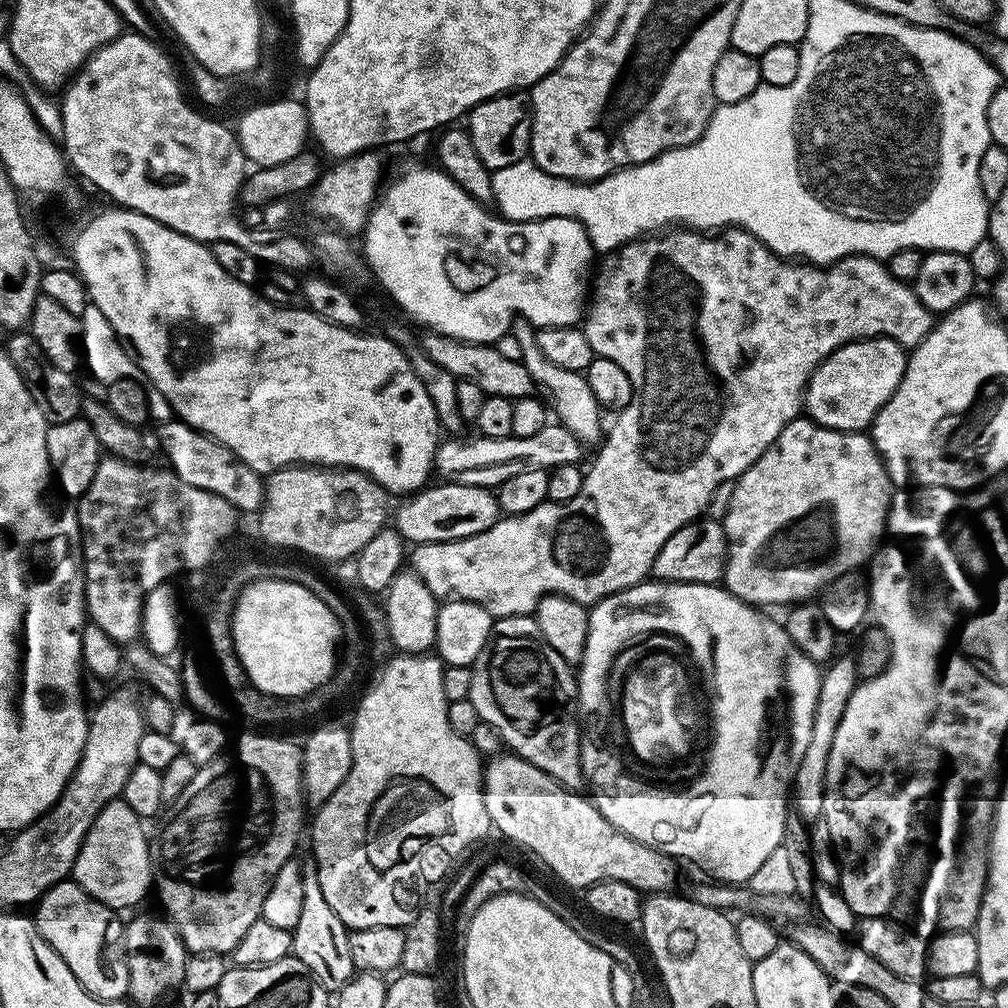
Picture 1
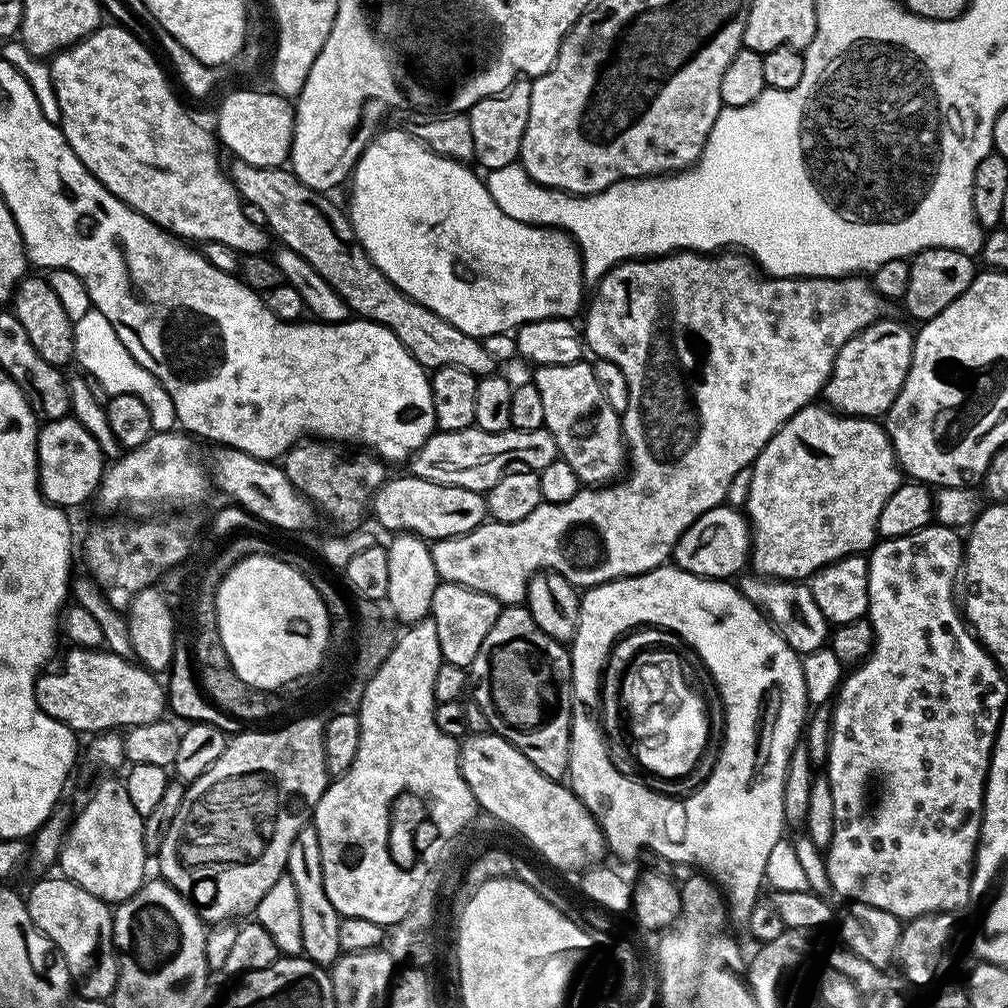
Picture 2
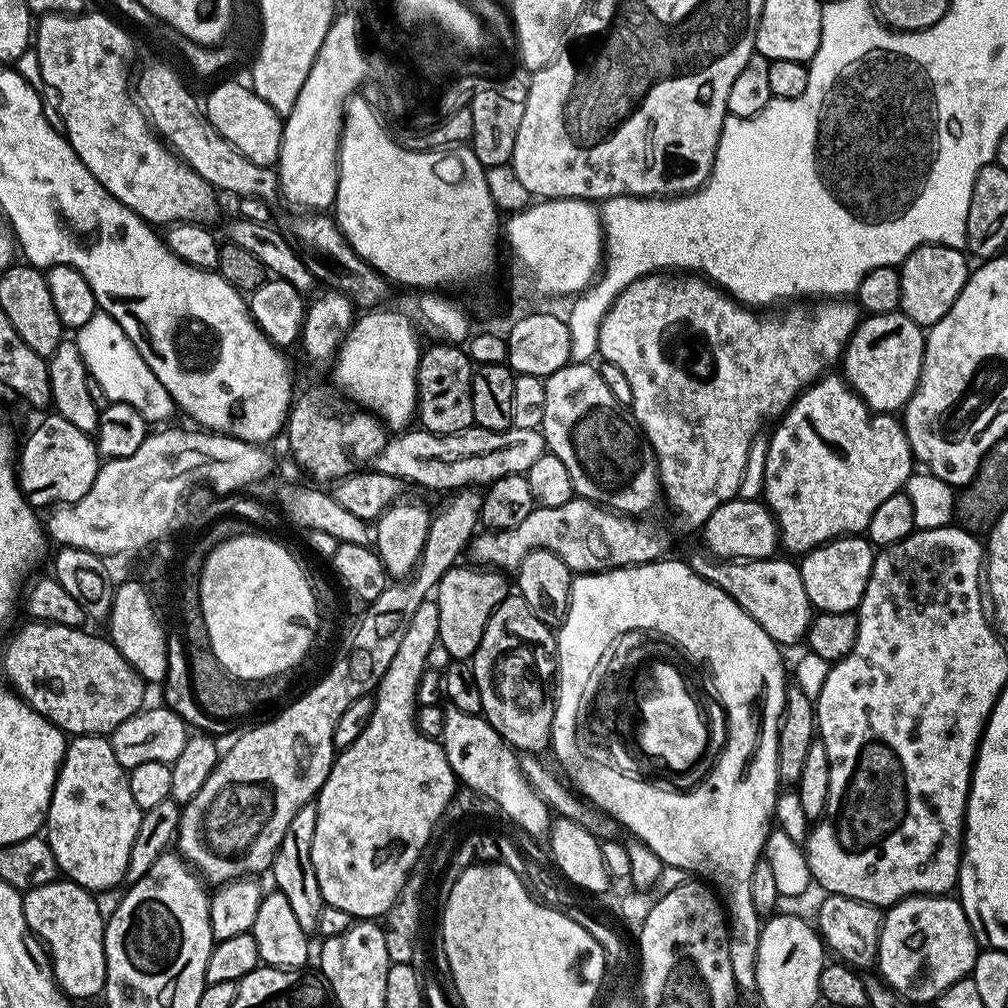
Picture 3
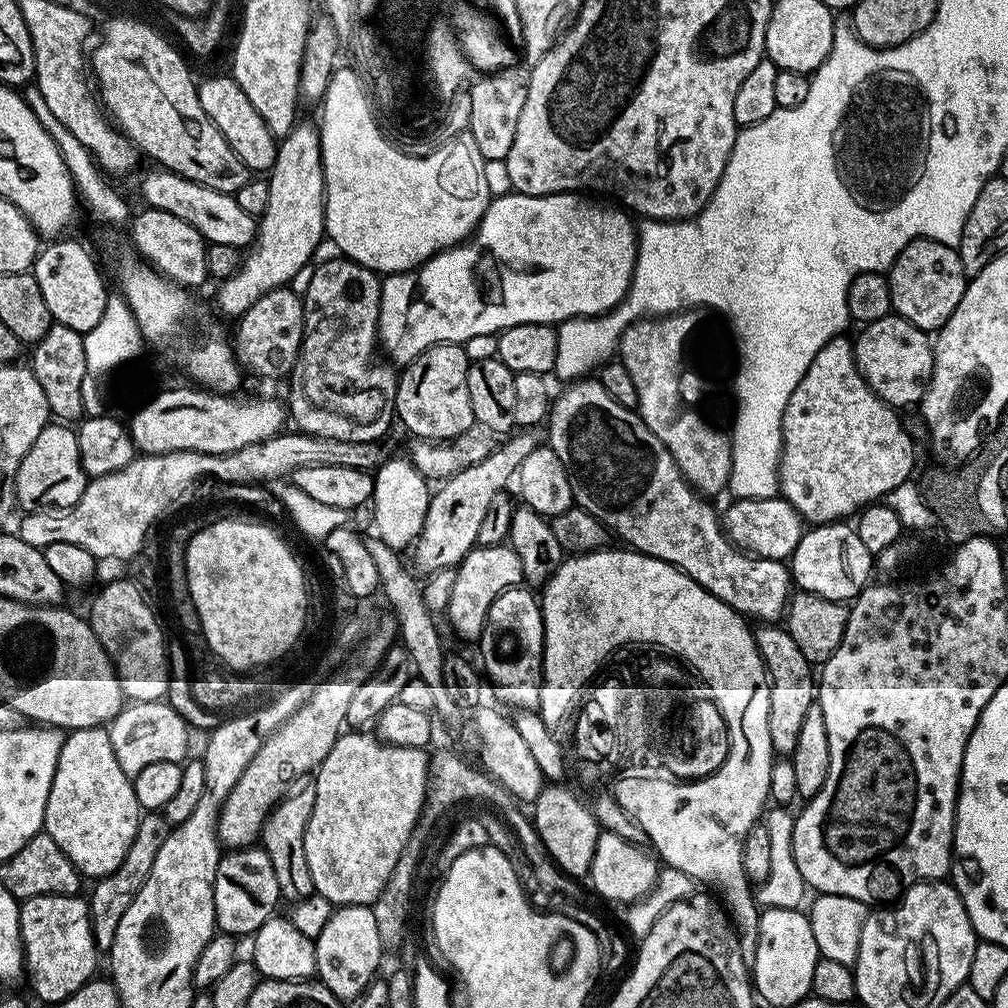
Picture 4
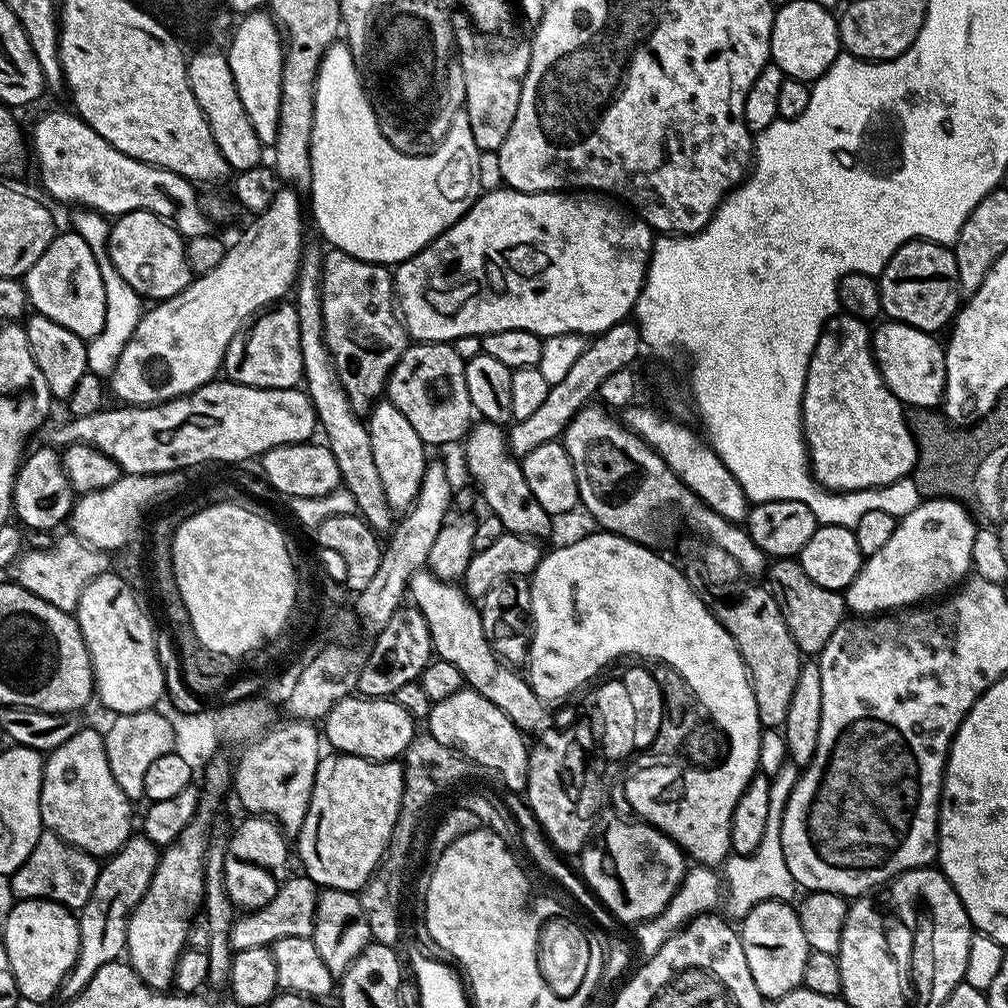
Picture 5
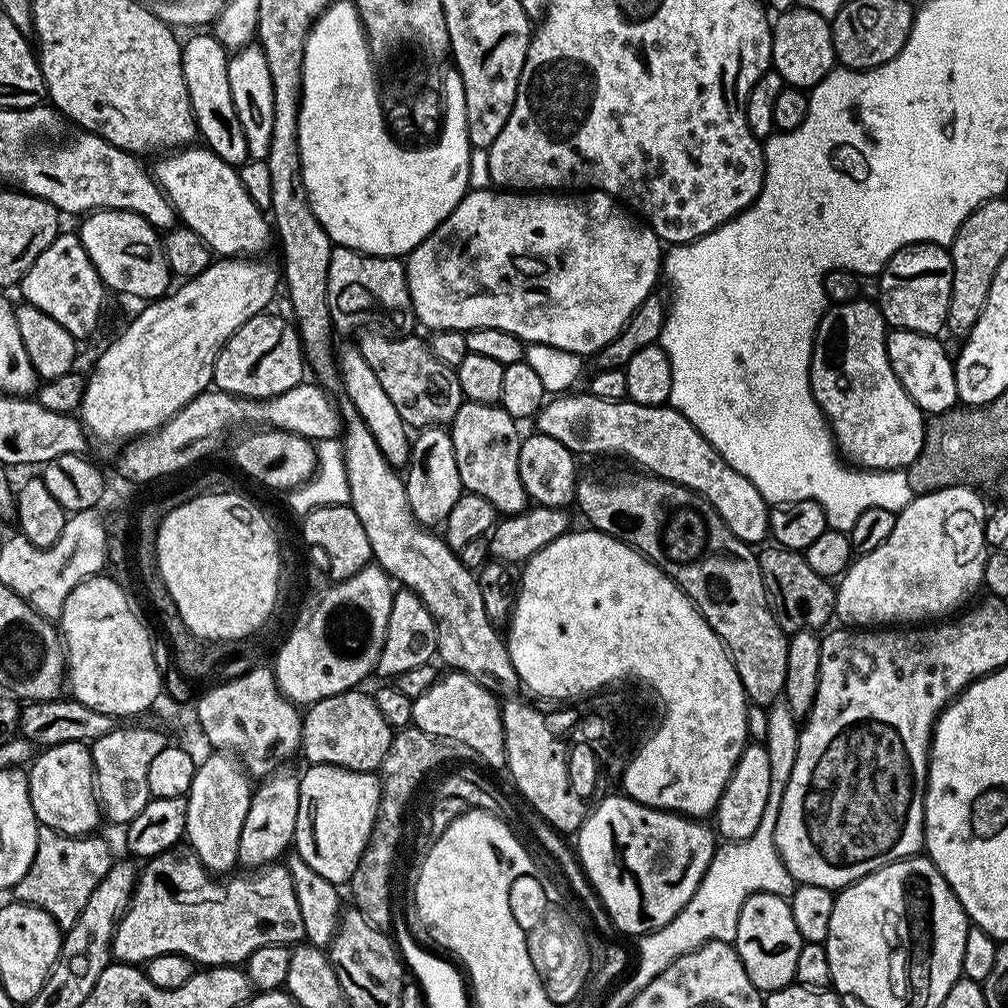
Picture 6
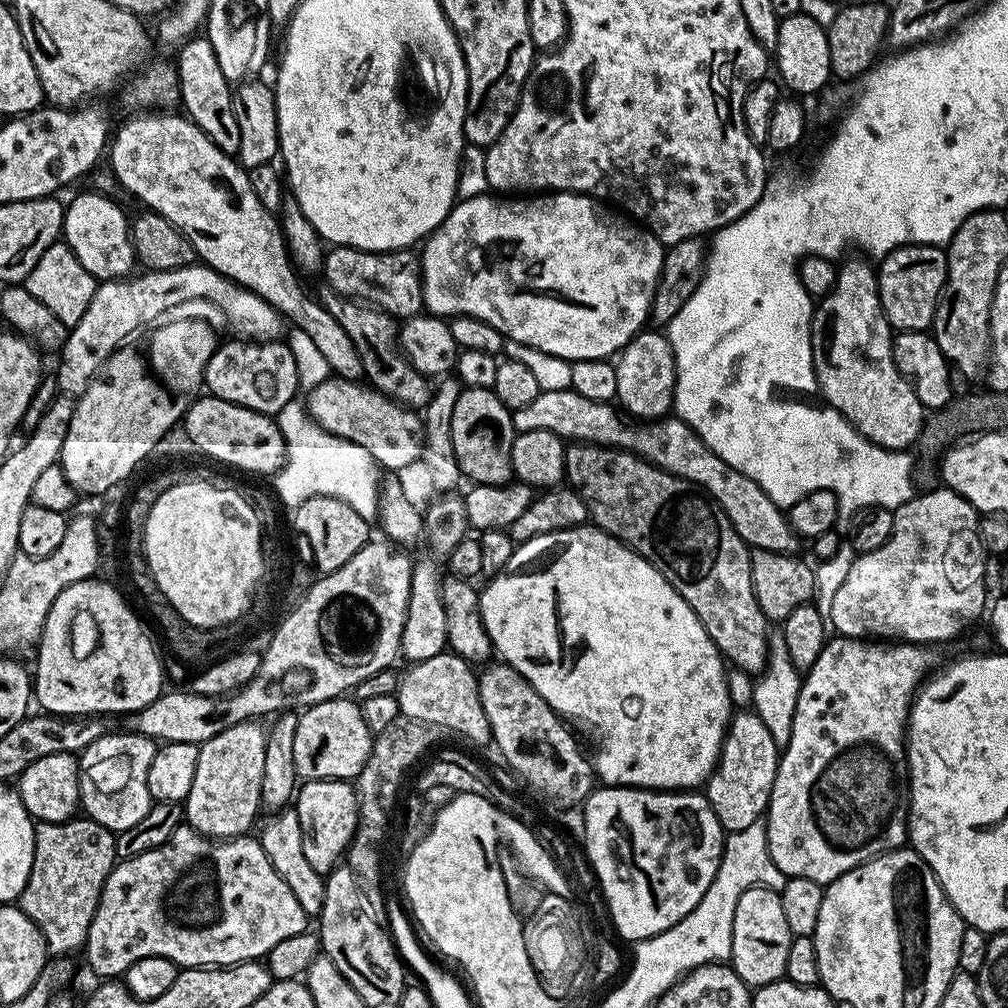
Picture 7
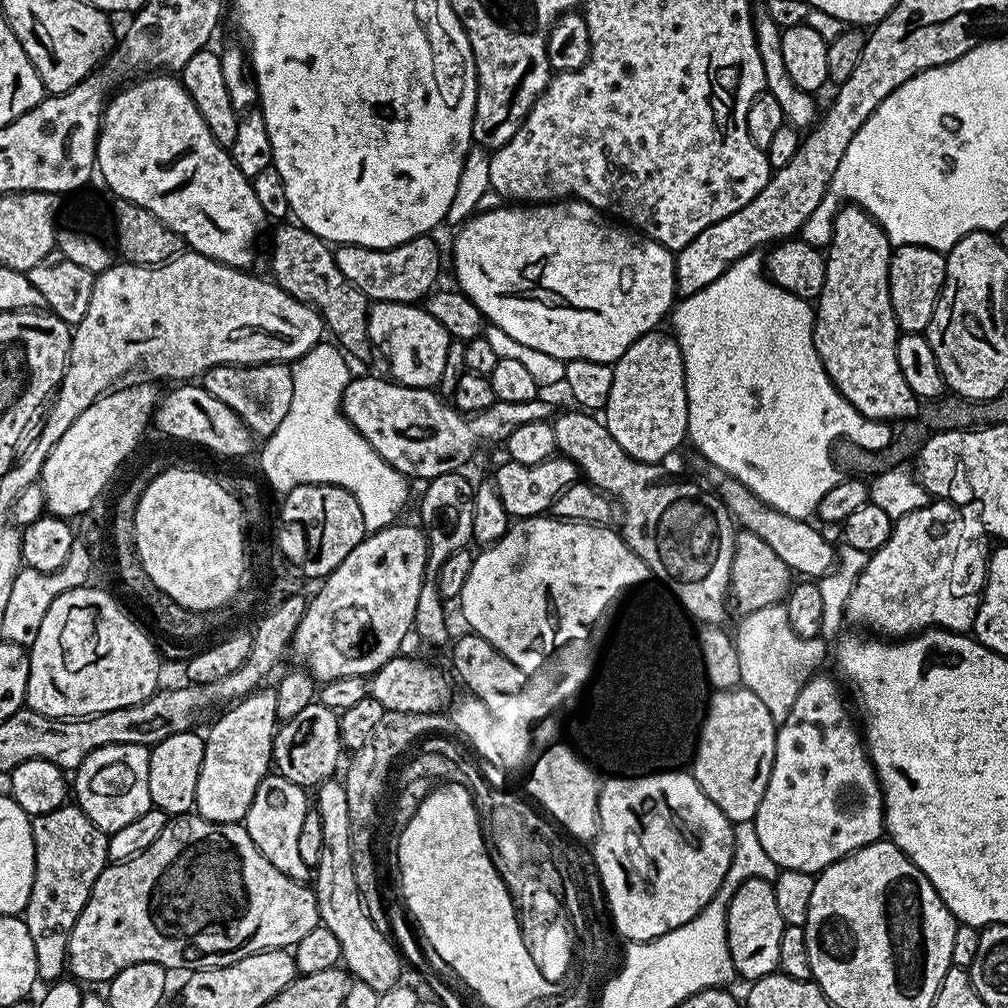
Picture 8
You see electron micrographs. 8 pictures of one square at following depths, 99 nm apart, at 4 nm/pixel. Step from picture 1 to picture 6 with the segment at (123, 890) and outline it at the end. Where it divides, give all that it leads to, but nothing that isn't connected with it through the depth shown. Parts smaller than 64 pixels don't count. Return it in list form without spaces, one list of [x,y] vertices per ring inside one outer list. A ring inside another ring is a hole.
[[[70,741],[45,747],[33,759],[28,773],[28,789],[30,790],[30,806],[36,815],[37,825],[53,828],[67,836],[87,836],[95,833],[102,821],[102,809],[99,800],[96,799],[96,775],[92,765],[91,747],[82,741]]]

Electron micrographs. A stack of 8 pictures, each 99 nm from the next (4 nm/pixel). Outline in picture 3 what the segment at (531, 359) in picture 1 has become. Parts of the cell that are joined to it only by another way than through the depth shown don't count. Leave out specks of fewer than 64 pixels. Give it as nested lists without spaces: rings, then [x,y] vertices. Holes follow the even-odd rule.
[[[569,362],[562,370],[554,370],[554,374],[543,377],[543,381],[546,410],[542,413],[539,429],[544,434],[547,451],[566,465],[573,493],[581,500],[619,512],[621,516],[647,517],[647,512],[662,500],[660,463],[654,450],[648,447],[636,417],[614,398],[614,394],[610,394],[606,382],[602,382],[599,367],[592,362]]]

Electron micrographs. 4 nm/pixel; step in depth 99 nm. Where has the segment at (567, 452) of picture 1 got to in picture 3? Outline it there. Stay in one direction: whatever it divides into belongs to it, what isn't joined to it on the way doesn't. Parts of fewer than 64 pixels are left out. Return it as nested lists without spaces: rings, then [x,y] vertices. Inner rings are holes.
[[[470,427],[458,434],[439,436],[433,432],[423,430],[404,430],[393,435],[384,445],[374,461],[375,471],[390,474],[395,480],[412,484],[421,484],[424,488],[437,488],[447,493],[449,490],[459,490],[473,486],[487,486],[493,484],[498,478],[510,474],[527,474],[530,466],[538,462],[538,458],[546,455],[544,434],[539,428],[507,428],[504,432],[495,432],[485,428]]]

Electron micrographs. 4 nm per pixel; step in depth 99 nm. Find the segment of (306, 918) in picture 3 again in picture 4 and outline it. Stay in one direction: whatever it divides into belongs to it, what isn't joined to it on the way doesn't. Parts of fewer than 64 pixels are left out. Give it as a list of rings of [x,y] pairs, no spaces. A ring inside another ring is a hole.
[[[312,786],[299,788],[295,789],[296,793],[293,791],[285,795],[265,820],[262,829],[262,847],[270,854],[270,860],[274,862],[274,874],[278,874],[281,897],[285,901],[303,902],[314,892],[310,878],[310,866],[306,863],[306,826],[310,822],[310,814],[314,814],[316,790]]]

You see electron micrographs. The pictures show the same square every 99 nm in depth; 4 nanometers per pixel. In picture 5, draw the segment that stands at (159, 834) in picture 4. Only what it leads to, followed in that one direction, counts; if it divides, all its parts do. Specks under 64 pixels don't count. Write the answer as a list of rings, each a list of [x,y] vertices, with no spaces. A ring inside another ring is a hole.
[[[133,834],[113,856],[101,863],[98,882],[94,882],[90,902],[86,902],[86,906],[78,912],[80,945],[71,974],[60,983],[59,995],[64,1000],[73,1000],[82,990],[86,990],[90,978],[94,978],[102,966],[125,955],[128,946],[128,917],[146,894],[160,861],[160,853],[161,849],[150,842],[150,838]]]

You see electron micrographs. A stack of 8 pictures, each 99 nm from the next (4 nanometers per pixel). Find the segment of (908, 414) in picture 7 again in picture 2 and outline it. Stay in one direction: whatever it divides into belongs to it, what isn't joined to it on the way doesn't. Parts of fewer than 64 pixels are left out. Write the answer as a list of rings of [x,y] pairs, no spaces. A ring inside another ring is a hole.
[[[820,402],[798,410],[772,435],[756,455],[751,472],[746,507],[752,529],[751,571],[773,580],[797,582],[807,581],[818,569],[843,556],[867,553],[878,540],[878,514],[882,514],[886,498],[902,483],[896,451],[883,423],[862,416],[841,416]]]

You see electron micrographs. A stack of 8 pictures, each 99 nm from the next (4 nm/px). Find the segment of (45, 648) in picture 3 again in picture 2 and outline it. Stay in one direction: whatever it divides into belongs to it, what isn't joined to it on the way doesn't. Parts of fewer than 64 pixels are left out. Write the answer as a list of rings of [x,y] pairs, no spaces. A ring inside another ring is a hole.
[[[75,646],[69,647],[68,652],[65,654],[60,666],[56,668],[49,667],[40,673],[36,678],[35,684],[35,701],[38,702],[38,706],[48,717],[54,718],[56,721],[62,722],[72,731],[83,734],[83,732],[88,732],[87,734],[99,734],[104,731],[122,730],[125,728],[132,727],[134,725],[149,725],[150,722],[158,721],[163,719],[167,709],[167,691],[163,686],[163,683],[157,681],[157,675],[151,673],[143,665],[136,663],[132,660],[126,660],[107,649],[99,648],[77,648]]]

